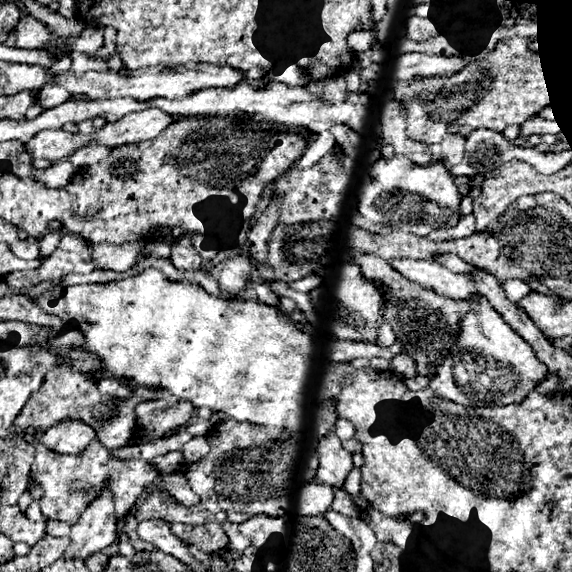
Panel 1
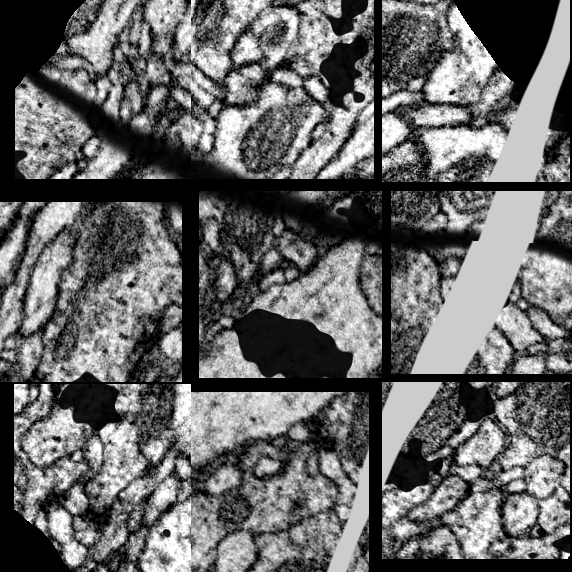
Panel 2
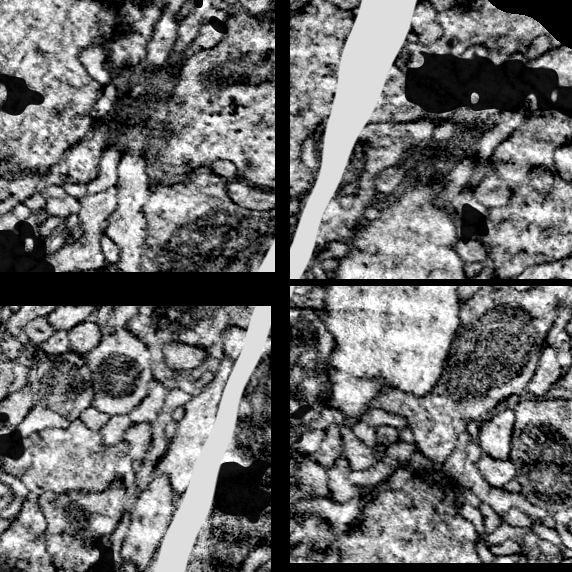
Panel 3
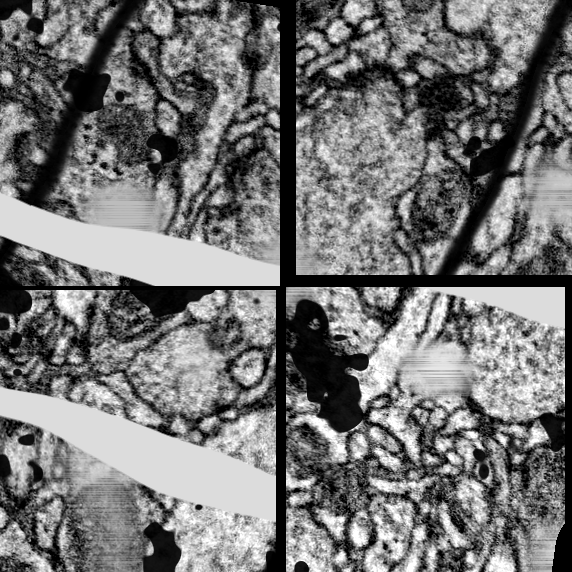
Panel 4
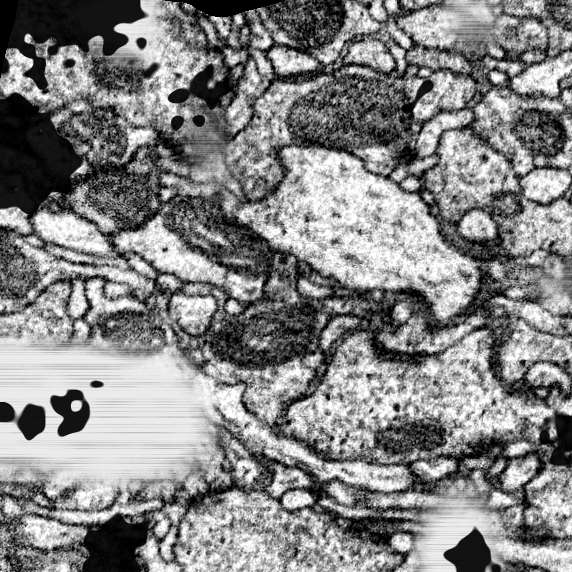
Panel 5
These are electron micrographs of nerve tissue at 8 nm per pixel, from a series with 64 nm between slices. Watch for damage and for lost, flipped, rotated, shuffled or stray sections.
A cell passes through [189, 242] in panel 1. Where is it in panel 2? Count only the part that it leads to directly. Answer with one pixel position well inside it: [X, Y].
[174, 343]

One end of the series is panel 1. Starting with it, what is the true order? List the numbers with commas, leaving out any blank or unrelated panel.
1, 2, 5, 4, 3

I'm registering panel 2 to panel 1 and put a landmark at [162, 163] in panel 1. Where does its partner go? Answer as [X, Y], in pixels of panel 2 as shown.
[80, 305]

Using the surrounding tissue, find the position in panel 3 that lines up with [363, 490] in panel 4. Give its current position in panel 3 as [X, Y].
[43, 373]

